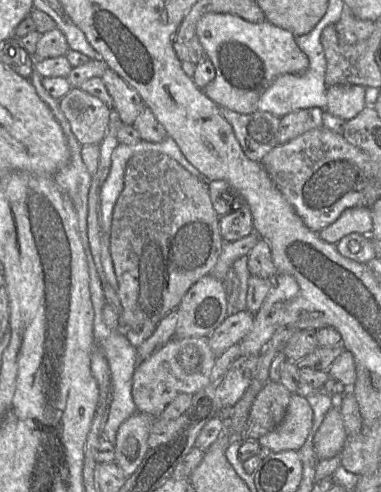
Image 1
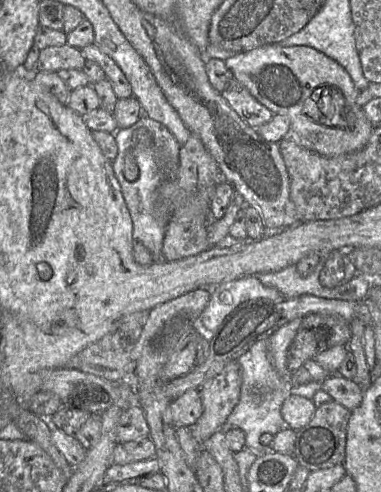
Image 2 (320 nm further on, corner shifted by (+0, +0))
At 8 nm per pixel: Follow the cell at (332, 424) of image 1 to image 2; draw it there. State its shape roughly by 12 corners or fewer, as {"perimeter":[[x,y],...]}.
{"perimeter":[[339,373],[322,381],[322,390],[351,411],[365,389]]}

